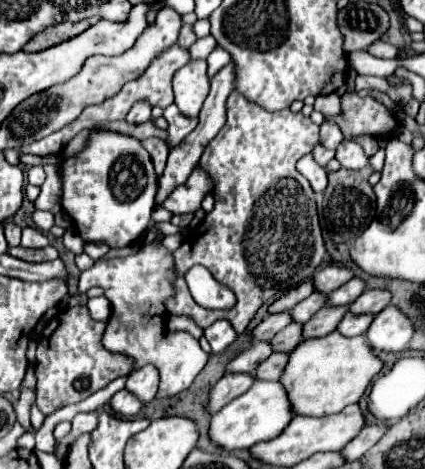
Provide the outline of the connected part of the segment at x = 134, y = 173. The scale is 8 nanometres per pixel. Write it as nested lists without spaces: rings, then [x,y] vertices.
[[[94,128],[86,140],[86,146],[72,158],[66,158],[60,166],[62,180],[62,210],[70,216],[76,232],[84,242],[106,242],[110,248],[124,248],[138,240],[152,220],[154,196],[158,188],[156,170],[152,166],[148,150],[134,136],[126,136],[112,130]]]

